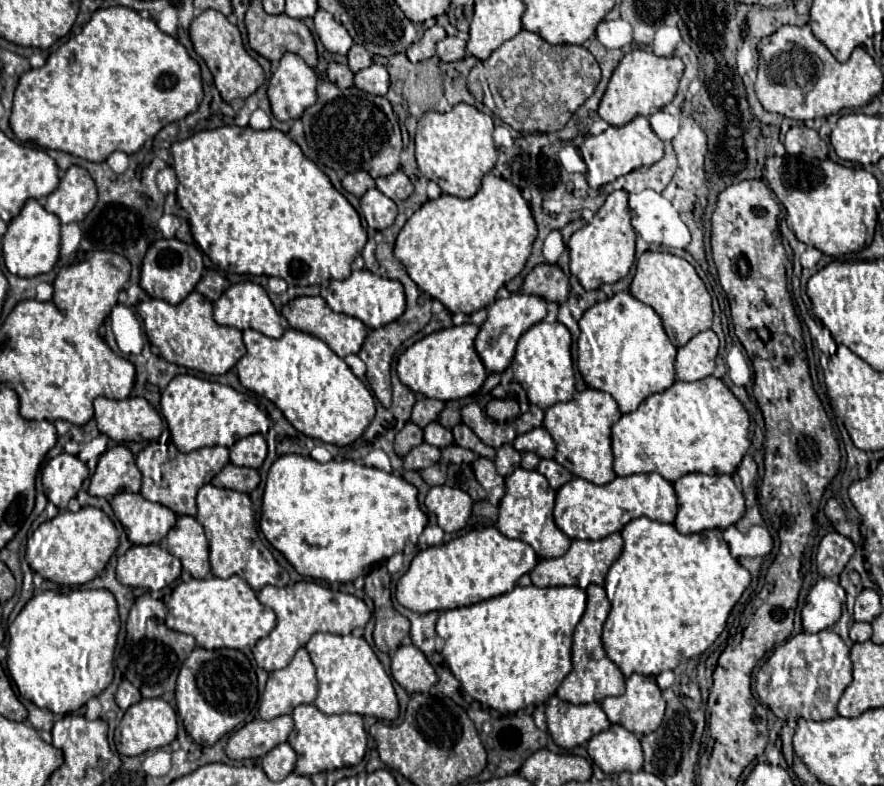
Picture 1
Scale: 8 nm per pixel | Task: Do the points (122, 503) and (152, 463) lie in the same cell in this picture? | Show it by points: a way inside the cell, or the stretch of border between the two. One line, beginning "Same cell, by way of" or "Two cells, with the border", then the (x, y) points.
Two cells, with the border (140, 492), (144, 499), (154, 503), (161, 503), (179, 516)

